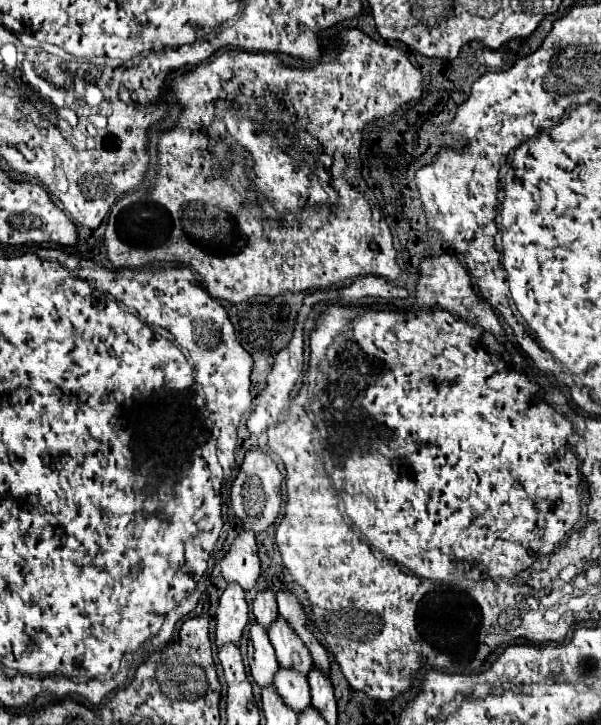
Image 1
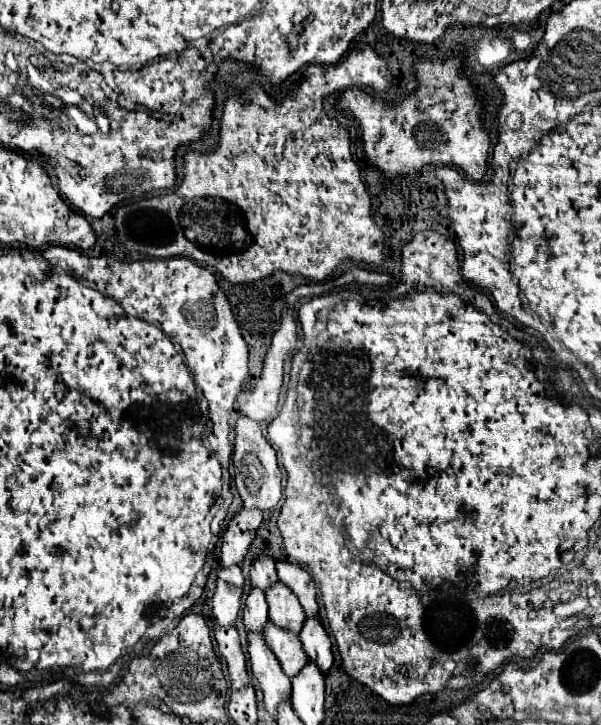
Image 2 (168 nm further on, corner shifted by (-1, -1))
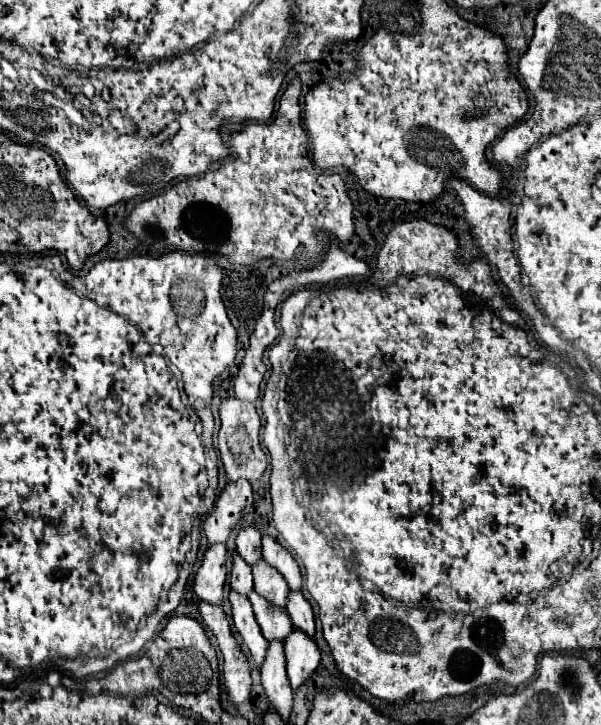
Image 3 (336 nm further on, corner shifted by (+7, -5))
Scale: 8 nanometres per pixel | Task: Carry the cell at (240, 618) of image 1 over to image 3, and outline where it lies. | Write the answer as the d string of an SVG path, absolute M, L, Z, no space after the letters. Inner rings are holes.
M211 545L203 553L201 567L195 573L193 589L199 599L209 603L223 603L223 585L225 585L225 545Z

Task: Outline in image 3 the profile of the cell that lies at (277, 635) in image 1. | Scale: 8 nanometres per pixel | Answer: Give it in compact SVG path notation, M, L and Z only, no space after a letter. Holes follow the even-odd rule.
M265 559L257 561L251 565L253 569L253 581L255 581L255 591L263 595L267 601L285 607L285 599L289 593L289 587L285 585L285 579L277 569L273 569Z

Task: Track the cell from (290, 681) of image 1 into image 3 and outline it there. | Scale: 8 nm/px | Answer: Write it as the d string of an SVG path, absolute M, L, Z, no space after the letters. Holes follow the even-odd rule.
M255 591L249 593L249 601L253 603L255 619L263 631L265 639L283 641L291 633L293 623L289 621L289 613L285 613L285 609L273 609L273 605L263 601L263 597Z

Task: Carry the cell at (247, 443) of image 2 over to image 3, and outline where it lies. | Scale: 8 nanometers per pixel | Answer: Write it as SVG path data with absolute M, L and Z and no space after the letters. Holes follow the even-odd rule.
M227 397L219 405L219 415L221 415L221 429L219 429L219 453L221 461L227 473L229 481L237 479L247 479L247 481L257 481L263 477L263 471L267 467L267 457L261 449L259 443L259 427L261 419L253 403L245 403L237 397Z

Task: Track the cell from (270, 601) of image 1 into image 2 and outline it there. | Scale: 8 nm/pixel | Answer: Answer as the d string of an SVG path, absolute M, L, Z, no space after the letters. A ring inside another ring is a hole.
M259 555L251 567L251 583L253 587L261 589L263 593L273 587L279 581L277 577L277 569L275 569L275 561L271 557L263 557Z

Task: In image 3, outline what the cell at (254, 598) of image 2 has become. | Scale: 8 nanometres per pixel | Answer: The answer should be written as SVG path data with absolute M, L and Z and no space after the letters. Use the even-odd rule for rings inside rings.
M237 551L233 553L233 567L231 567L229 583L231 583L231 589L235 589L241 595L249 595L249 591L253 589L251 567L243 561L243 557Z

